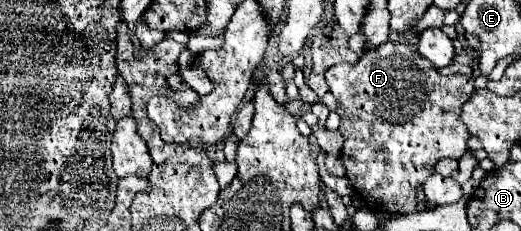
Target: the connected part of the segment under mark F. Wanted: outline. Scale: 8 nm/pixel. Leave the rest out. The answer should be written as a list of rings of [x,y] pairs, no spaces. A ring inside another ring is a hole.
[[[384,42],[368,50],[356,64],[336,64],[326,72],[338,102],[344,136],[342,162],[354,192],[376,214],[416,212],[416,190],[432,174],[440,158],[460,160],[470,132],[462,122],[462,104],[474,94],[474,78],[440,76],[410,44]]]

